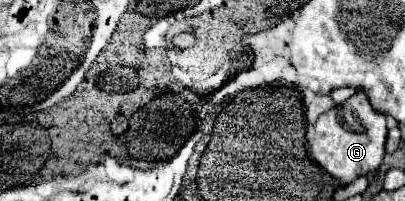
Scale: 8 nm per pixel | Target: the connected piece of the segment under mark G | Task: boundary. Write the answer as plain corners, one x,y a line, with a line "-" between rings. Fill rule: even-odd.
357,91
343,105
325,111
317,119
311,141
311,159
319,163
335,179
351,183
359,175
369,175
381,165
385,155
385,139
387,139
385,115
371,107
369,97
363,91

